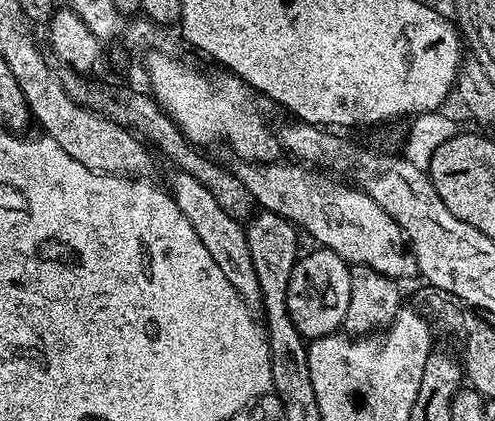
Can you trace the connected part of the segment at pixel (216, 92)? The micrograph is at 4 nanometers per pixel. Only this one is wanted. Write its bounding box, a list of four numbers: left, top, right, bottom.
[146,49,279,163]

